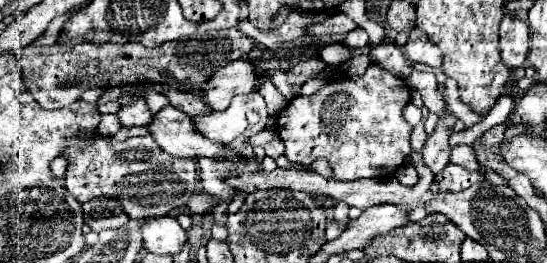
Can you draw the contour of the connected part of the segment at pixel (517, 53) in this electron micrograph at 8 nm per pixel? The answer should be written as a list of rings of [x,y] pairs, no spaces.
[[[504,16],[500,24],[500,52],[508,68],[518,68],[526,62],[530,46],[530,28],[524,20]]]

